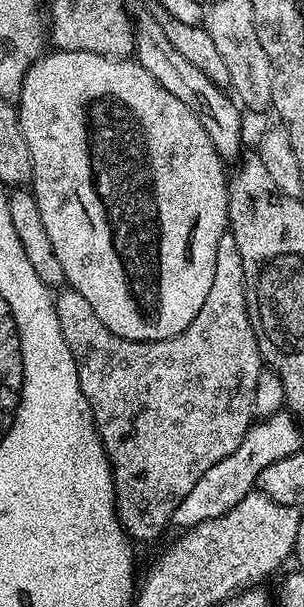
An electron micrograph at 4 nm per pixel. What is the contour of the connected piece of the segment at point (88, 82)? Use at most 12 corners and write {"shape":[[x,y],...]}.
{"shape":[[47,51],[17,98],[66,284],[181,335],[224,158],[134,59]]}

